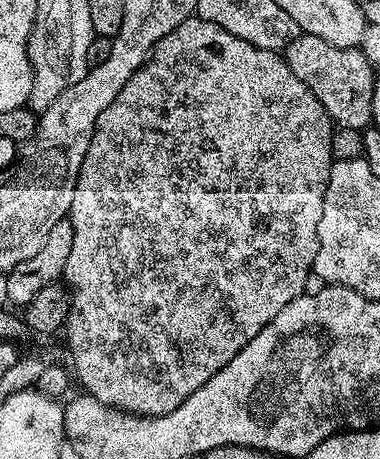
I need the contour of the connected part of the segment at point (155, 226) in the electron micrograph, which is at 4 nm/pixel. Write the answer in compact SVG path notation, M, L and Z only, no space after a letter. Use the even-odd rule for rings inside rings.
M198 17L186 19L184 23L177 25L177 29L173 29L173 33L169 33L164 39L157 41L157 45L151 51L151 56L144 61L142 67L137 69L137 73L133 73L133 77L129 77L129 81L125 81L125 89L121 89L121 93L117 93L117 97L113 97L113 105L109 105L109 109L105 109L101 113L91 138L91 144L83 158L81 173L77 177L77 189L73 189L73 205L69 212L69 218L73 225L73 249L69 249L69 261L62 274L71 297L71 308L65 324L65 336L67 335L67 347L71 350L72 364L70 363L70 366L73 368L74 378L77 380L78 386L79 383L83 386L80 388L86 394L101 401L107 407L114 407L117 411L125 411L129 415L154 417L169 413L173 409L177 409L177 405L181 405L181 401L185 401L193 393L197 393L197 389L201 389L205 385L205 381L209 381L221 369L225 369L225 365L229 365L229 361L233 361L233 357L237 357L241 348L253 337L257 337L257 333L261 333L261 329L265 329L265 325L269 325L269 321L273 321L273 317L277 317L277 313L281 313L281 309L285 309L285 305L289 305L303 294L305 279L313 270L315 258L319 252L317 225L321 221L321 205L329 181L329 169L333 162L331 157L332 130L331 118L325 113L321 101L317 101L317 97L313 97L313 93L307 88L305 81L300 81L297 78L297 73L293 73L293 69L289 69L286 58L282 54L257 49L257 45L249 45L249 41L241 41L241 37L233 37L233 33L221 29L221 25L213 25Z

